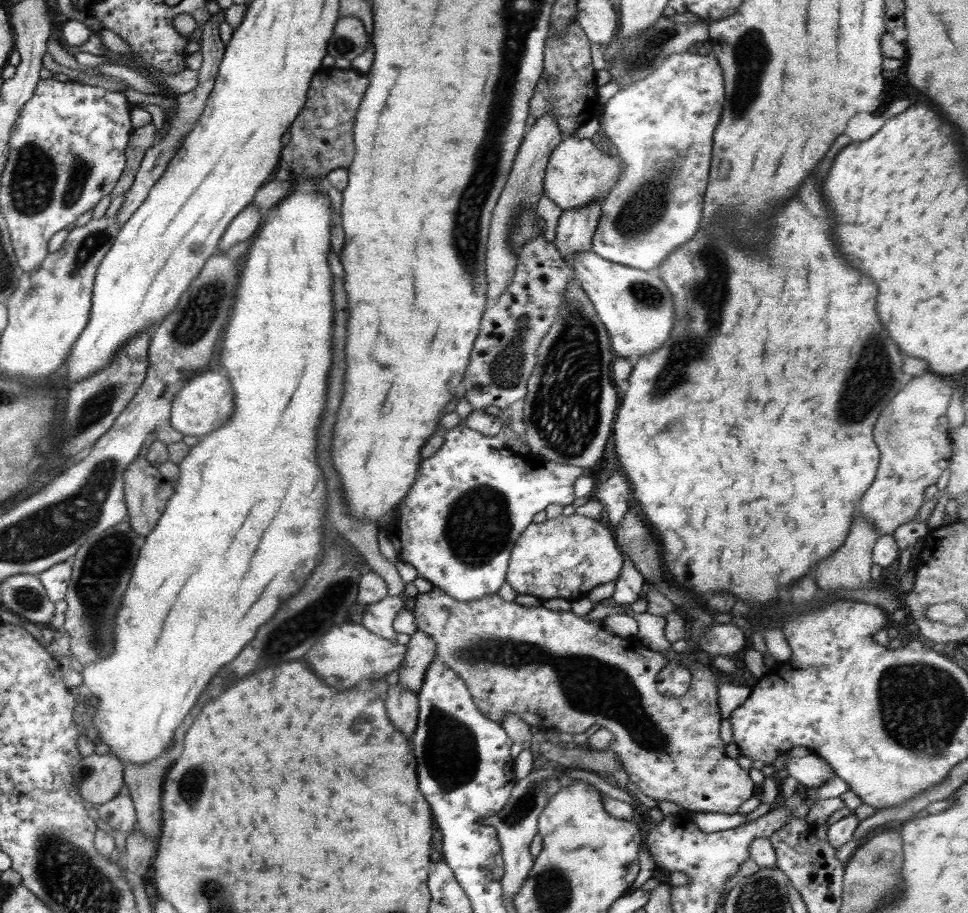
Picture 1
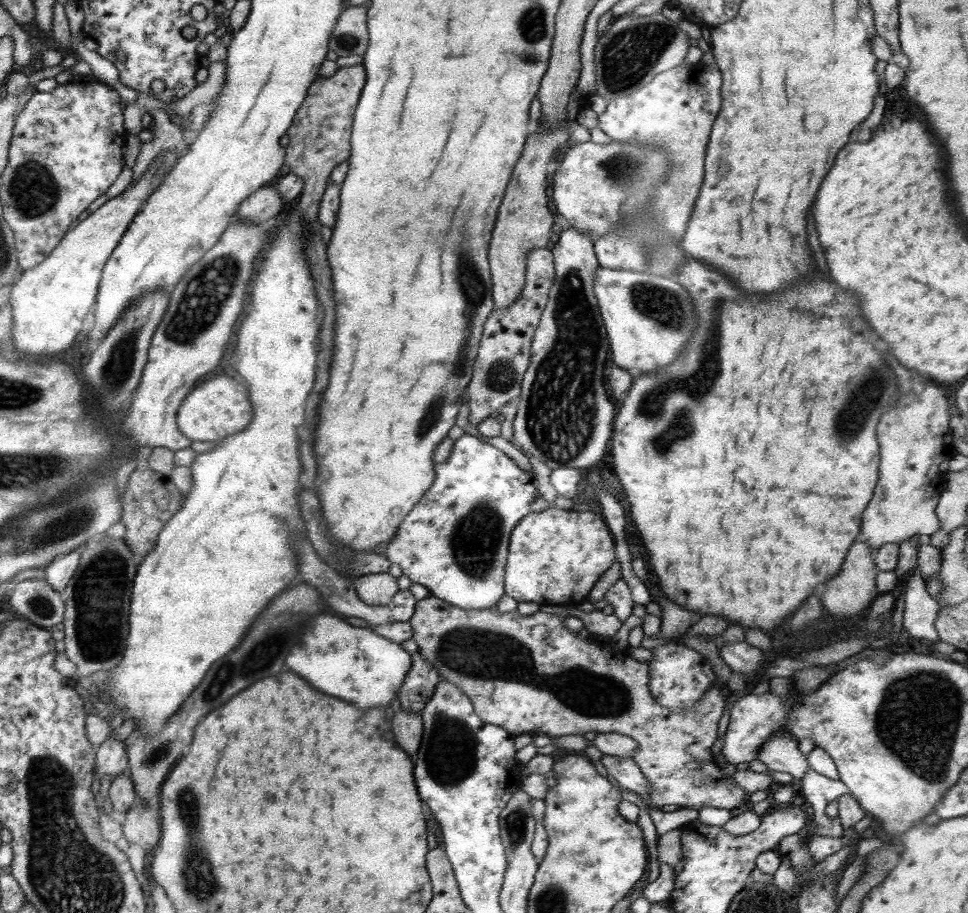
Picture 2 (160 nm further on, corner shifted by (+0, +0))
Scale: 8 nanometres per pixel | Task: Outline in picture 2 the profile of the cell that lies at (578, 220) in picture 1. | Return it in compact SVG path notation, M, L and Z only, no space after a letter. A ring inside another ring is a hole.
M571 226L556 230L557 241L551 250L555 264L555 281L548 302L542 311L532 344L531 360L523 374L522 390L515 403L517 413L513 421L512 444L523 453L528 452L550 469L569 467L588 469L598 466L609 450L616 414L615 402L604 378L604 366L609 353L609 339L594 294L595 272L599 267L593 240Z

